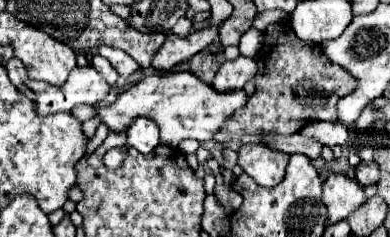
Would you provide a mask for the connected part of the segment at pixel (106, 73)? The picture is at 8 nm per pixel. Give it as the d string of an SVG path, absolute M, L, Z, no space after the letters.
M95 54L93 56L93 64L91 66L95 66L95 70L113 86L115 82L117 82L117 78L119 78L119 74L115 72L115 68L103 58L103 56L99 56L99 54Z

